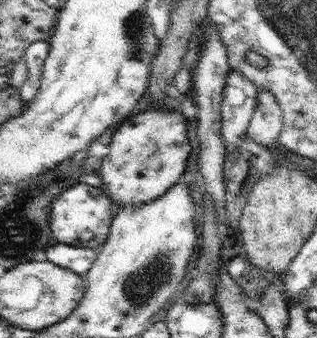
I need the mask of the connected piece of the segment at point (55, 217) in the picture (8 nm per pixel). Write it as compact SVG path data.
M78 182L74 186L62 190L50 202L48 219L50 219L50 229L52 229L52 236L53 239L56 239L56 243L66 243L66 245L78 248L94 248L102 247L106 242L114 215L112 201L102 186L96 187Z

